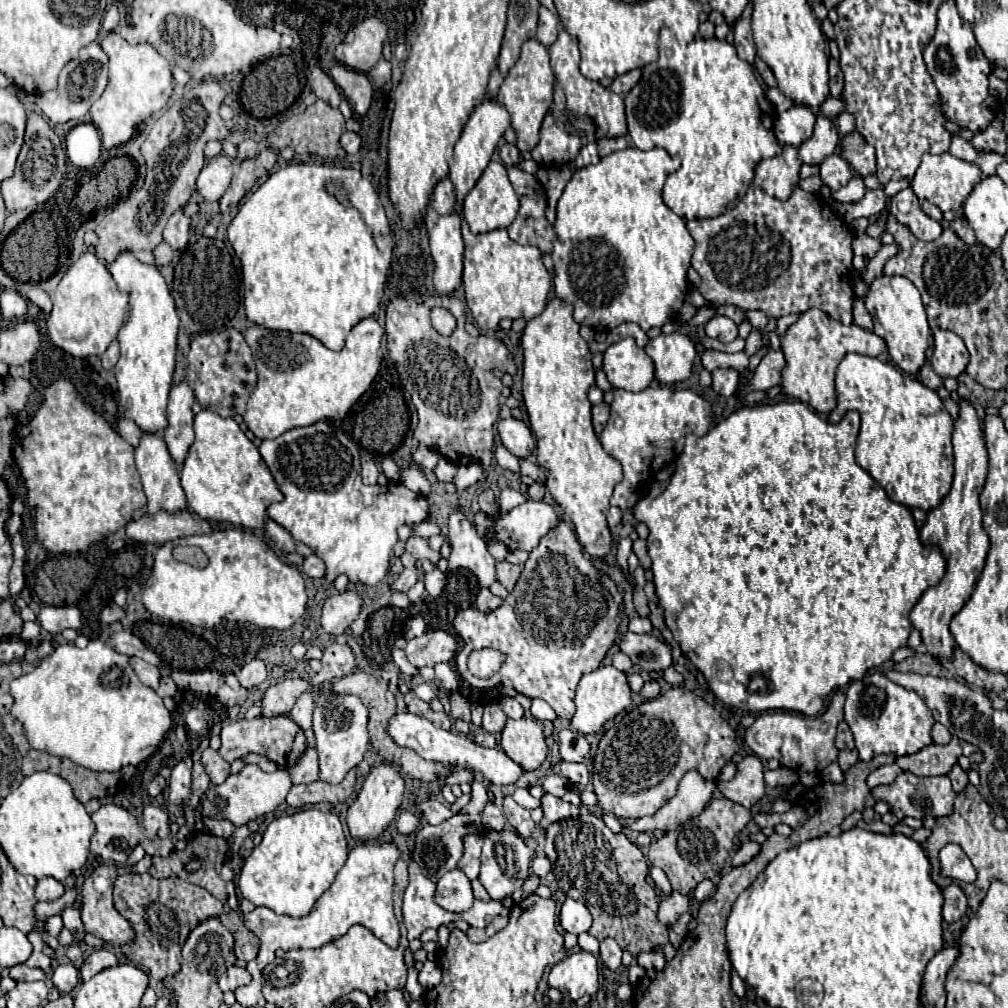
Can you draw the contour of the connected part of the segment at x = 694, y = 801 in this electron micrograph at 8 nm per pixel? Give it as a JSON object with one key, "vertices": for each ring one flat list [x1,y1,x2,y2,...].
{"vertices":[[697,770,687,772,677,788,677,794,655,814,649,818,639,818,627,826,635,832,647,830,675,830,691,818,697,818,703,808,709,804,715,790,715,782,705,780]]}

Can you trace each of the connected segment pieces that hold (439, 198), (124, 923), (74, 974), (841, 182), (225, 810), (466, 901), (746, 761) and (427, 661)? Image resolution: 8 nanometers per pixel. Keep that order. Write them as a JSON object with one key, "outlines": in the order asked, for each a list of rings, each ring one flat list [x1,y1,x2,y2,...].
{"outlines":[[[447,176,435,184,433,194,431,194,431,208,437,210,439,215,453,210,453,184]],[[101,866,101,868,93,870,93,874,83,882,83,888,81,888,81,896,83,896,81,920,85,926,85,932,103,940,105,946,111,946,111,948,119,948,119,946,131,944,135,940,133,924,129,920,125,920,113,906,113,884,115,884,117,876,119,876,117,866]],[[73,964,57,966,51,980,53,980,55,988,57,988,61,994,69,994,69,992,77,986,77,982,79,982,79,970,77,970]],[[831,154,821,162,819,176,821,176,823,184,829,186,835,192,835,190,839,190,841,186,845,186,849,182,853,172,851,172,849,162,845,162,839,154]],[[247,764,239,774,231,774,223,784,209,788,201,800,201,814,217,820,231,820,235,826,247,824,267,812,273,812,279,804,285,802,285,796,291,790,289,772,263,772,255,764]],[[455,868,437,882,435,902,449,912,467,912,473,906,471,882,463,870]],[[757,756,743,758,741,764,737,764,737,774,731,782,717,784,721,794,745,808,751,808,755,802,759,802,765,794,765,780,763,780,763,764]],[[427,630,423,636,413,638,405,646,407,660,421,668,421,666,435,666,439,662,451,662,455,656,457,642,443,630]]]}

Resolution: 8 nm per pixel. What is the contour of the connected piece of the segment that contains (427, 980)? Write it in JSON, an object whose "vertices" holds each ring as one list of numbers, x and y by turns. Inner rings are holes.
{"vertices":[[427,960,427,962,423,964,421,972,419,972,419,984,421,984,425,990,431,990,431,988,435,988,439,982,441,982,441,968,439,968,439,964]]}

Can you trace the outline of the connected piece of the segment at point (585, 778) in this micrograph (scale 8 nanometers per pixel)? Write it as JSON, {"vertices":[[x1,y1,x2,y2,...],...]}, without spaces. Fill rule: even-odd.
{"vertices":[[561,762,561,774,579,788,585,788,589,784,589,770,585,764,571,764,571,762]]}

